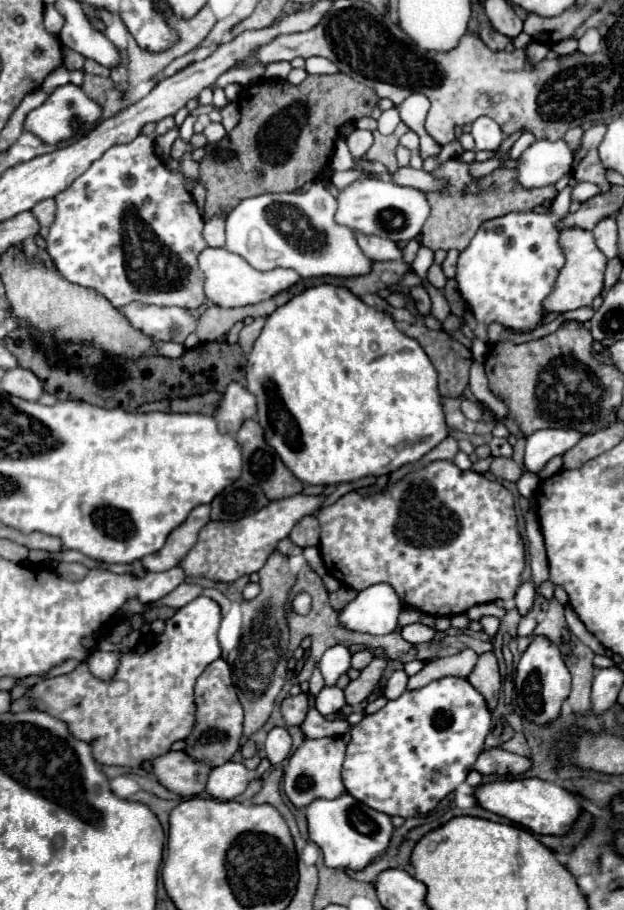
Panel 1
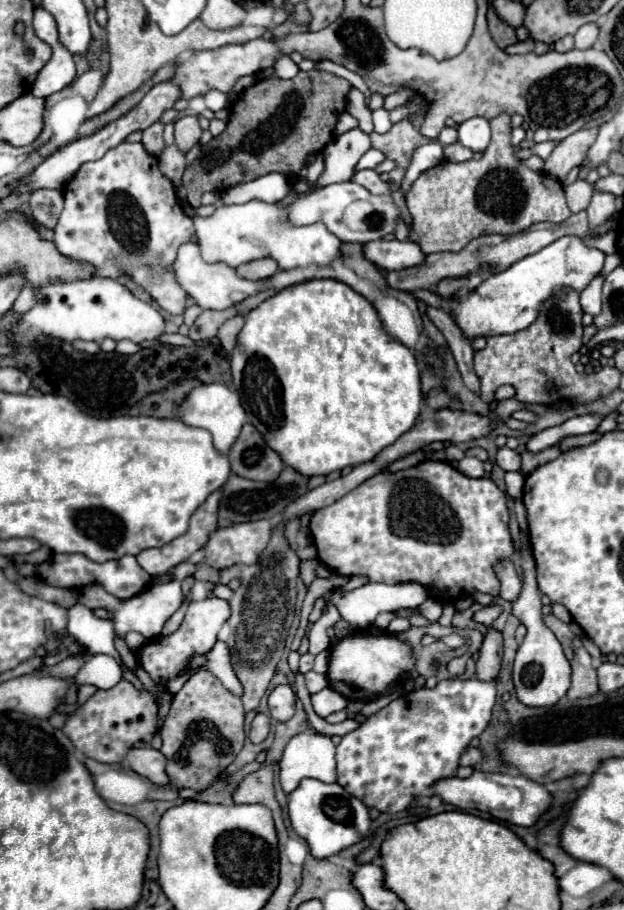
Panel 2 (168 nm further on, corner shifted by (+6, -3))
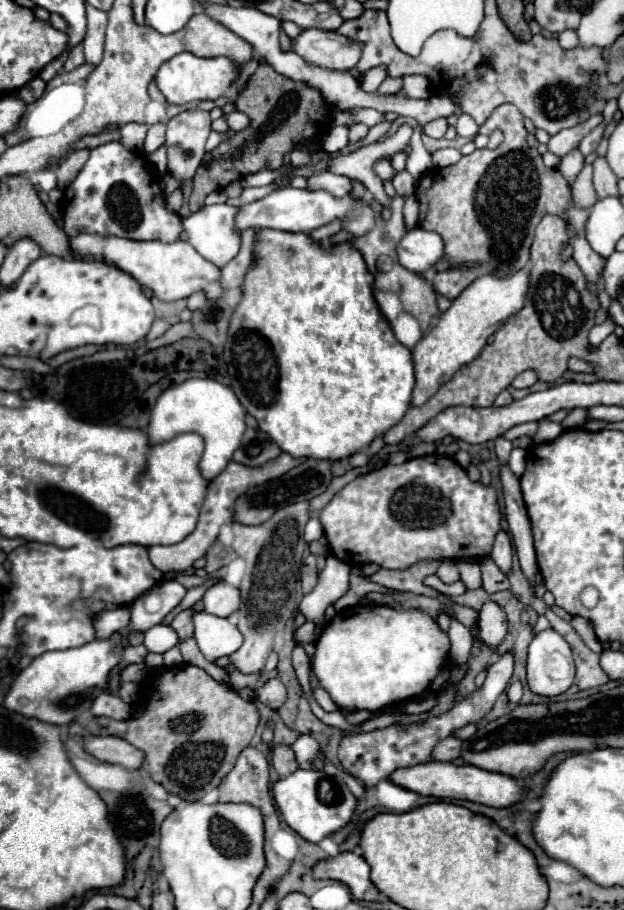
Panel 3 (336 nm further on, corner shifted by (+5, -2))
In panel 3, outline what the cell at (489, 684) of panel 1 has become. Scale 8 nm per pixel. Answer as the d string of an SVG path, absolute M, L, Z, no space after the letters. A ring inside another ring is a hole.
M487 602L479 612L479 630L475 630L475 634L495 652L507 634L507 618L503 608L499 608L495 602Z

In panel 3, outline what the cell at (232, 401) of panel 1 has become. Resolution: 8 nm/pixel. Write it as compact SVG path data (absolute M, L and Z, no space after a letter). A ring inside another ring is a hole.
M213 378L185 380L179 386L167 388L157 398L147 426L147 436L151 444L159 444L185 432L197 432L205 438L205 452L199 466L203 476L213 480L229 464L233 452L241 444L241 436L245 432L245 408L229 386L223 386Z

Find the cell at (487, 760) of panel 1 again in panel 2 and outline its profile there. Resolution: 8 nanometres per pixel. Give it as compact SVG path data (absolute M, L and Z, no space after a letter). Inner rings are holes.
M468 747L468 749L464 749L464 753L460 755L460 765L470 765L470 767L474 767L480 759L482 759L482 753L480 753L478 749L474 749L474 747Z

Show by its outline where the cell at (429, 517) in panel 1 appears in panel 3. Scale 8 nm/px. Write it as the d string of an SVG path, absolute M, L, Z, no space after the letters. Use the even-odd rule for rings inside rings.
M441 454L409 458L399 466L385 464L385 468L369 472L365 478L355 478L333 496L321 510L319 520L333 556L349 566L377 564L389 570L405 570L423 560L483 560L491 554L495 536L501 532L497 490L471 482L455 460Z

